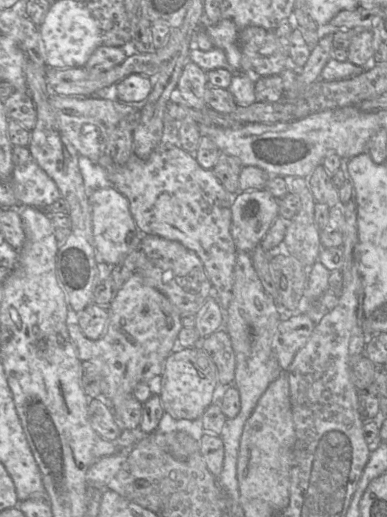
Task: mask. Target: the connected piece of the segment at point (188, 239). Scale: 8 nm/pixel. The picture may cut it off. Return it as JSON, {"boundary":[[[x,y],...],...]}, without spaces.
{"boundary":[[[162,141],[146,160],[133,153],[125,164],[118,165],[105,153],[97,164],[105,170],[113,188],[127,198],[130,213],[143,235],[177,241],[195,252],[203,263],[222,310],[226,310],[233,296],[237,255],[230,233],[233,195],[224,189],[212,170],[203,169],[194,154]]]}

